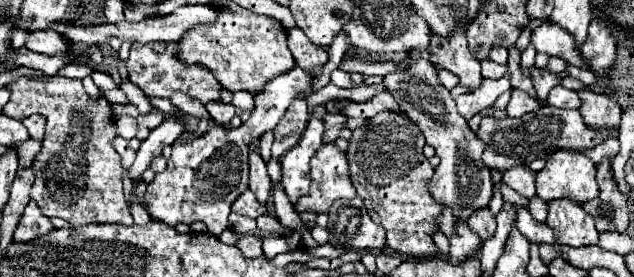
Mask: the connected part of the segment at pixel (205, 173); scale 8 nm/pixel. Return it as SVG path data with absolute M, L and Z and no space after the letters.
M296 66L290 72L286 72L286 76L270 80L270 84L266 84L266 88L262 88L262 92L254 96L256 106L250 118L240 128L214 126L194 142L176 140L176 144L172 146L172 158L168 160L168 168L162 174L156 174L154 182L148 184L148 214L170 226L176 226L180 222L192 224L200 220L208 226L210 234L218 236L228 226L230 204L244 190L248 190L248 148L264 132L276 128L292 100L300 94L306 94L312 88L314 78L316 76Z

